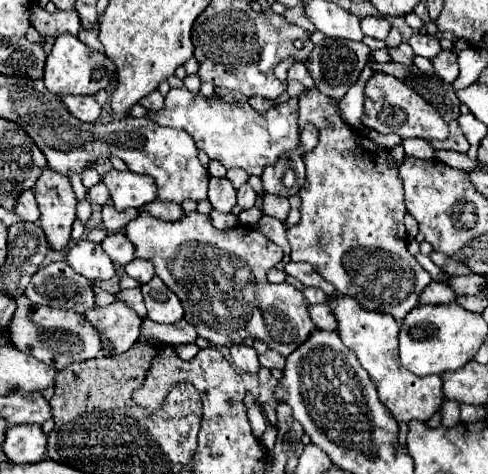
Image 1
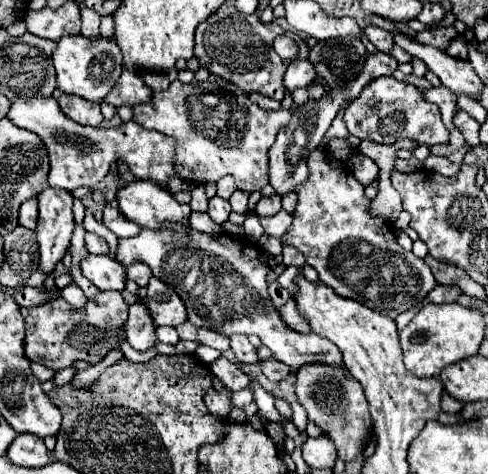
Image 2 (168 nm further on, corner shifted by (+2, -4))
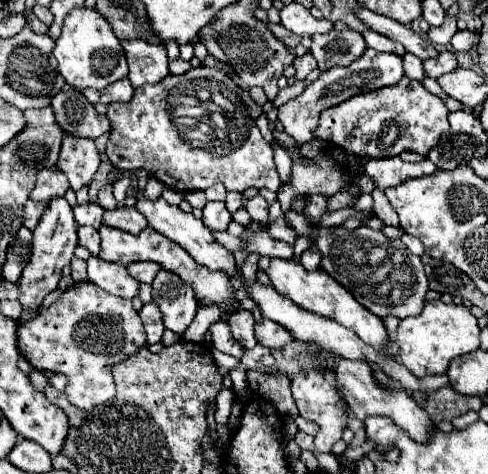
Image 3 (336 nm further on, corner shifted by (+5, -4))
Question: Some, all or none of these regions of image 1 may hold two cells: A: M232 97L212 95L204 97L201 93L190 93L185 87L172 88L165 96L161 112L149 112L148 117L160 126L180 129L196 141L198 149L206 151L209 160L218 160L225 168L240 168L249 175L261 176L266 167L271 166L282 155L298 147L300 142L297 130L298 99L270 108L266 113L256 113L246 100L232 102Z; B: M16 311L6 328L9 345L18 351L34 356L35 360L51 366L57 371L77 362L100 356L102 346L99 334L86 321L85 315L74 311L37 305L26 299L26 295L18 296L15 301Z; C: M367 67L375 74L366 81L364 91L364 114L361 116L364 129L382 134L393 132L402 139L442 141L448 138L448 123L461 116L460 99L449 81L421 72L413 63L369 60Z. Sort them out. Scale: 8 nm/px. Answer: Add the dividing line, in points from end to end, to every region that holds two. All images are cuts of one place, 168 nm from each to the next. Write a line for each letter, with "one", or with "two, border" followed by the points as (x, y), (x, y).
A: one
B: one
C: two, border (375, 73), (381, 72), (393, 75), (414, 89), (447, 123)

